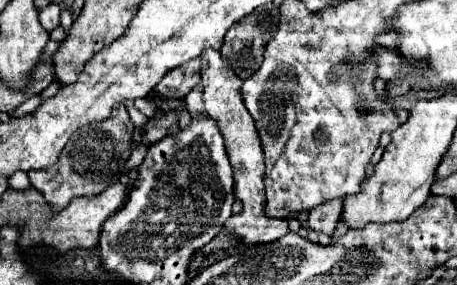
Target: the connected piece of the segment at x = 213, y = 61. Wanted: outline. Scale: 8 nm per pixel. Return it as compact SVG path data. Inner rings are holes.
M206 49L202 55L202 83L204 83L204 105L206 113L218 121L218 127L224 135L226 153L230 157L230 165L234 171L234 195L242 201L244 209L240 215L232 215L224 229L232 229L234 233L240 233L244 237L246 245L258 245L258 243L270 243L278 237L288 233L288 221L270 219L264 217L264 153L262 145L254 127L254 121L244 105L242 99L242 79L234 73L232 65L222 57L220 51Z

